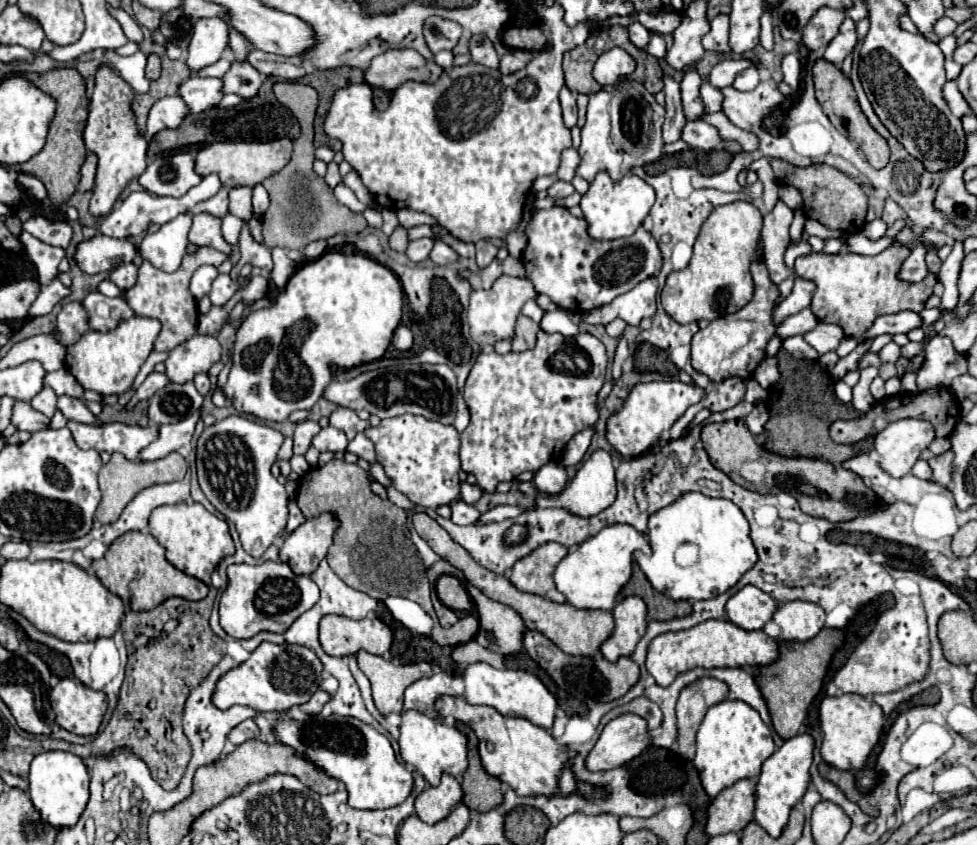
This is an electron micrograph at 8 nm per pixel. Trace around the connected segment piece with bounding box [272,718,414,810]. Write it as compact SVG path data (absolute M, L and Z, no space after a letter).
M284 718L274 724L272 732L278 744L290 746L298 756L344 782L352 808L382 810L398 806L412 792L412 770L396 760L390 740L356 718L332 718L330 722L322 718L310 718L306 722Z

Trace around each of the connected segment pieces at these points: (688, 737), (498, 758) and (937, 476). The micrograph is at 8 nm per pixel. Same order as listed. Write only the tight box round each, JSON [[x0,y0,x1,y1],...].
[[676,678,728,760],[434,696,572,794],[928,450,954,486]]

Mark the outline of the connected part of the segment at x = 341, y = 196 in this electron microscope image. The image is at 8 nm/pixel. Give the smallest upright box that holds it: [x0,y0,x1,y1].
[334,184,368,212]

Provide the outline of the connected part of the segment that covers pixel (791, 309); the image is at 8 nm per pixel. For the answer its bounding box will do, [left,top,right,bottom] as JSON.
[772,276,816,324]

